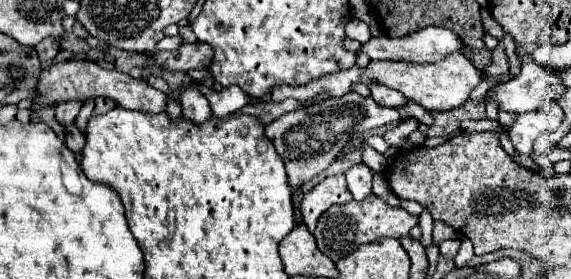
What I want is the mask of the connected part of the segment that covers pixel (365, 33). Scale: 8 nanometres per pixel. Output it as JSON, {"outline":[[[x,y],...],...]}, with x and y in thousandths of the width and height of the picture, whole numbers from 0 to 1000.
{"outline":[[[616,65],[609,75],[604,97],[604,122],[625,147],[644,147],[650,136],[644,90],[623,65]]]}

